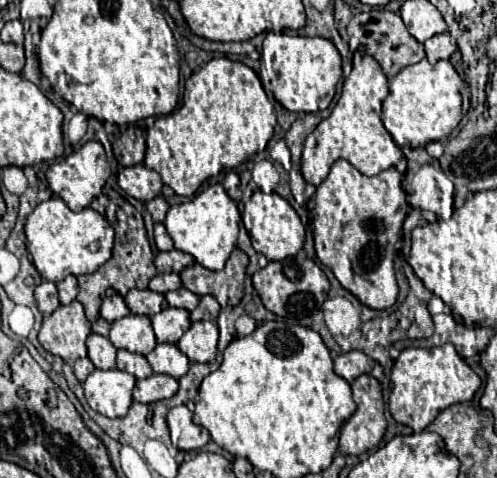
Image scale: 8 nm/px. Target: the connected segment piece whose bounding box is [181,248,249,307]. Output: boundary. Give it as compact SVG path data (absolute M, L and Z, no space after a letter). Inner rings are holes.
M239 248L231 253L223 271L209 271L199 263L193 263L181 271L183 287L197 295L213 295L221 307L235 307L243 299L243 279L249 258Z

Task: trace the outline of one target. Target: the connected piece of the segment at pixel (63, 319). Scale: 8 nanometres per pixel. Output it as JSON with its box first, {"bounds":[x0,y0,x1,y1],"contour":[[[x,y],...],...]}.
{"bounds":[39,301,91,363],"contour":[[[73,301],[69,305],[59,305],[59,309],[43,317],[39,343],[47,353],[71,363],[79,357],[87,357],[85,341],[89,333],[91,323],[85,317],[83,305]]]}

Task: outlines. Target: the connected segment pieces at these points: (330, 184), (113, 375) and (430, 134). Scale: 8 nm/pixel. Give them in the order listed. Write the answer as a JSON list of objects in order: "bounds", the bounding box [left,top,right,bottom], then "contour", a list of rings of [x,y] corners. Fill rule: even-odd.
[{"bounds":[313,159,411,309],"contour":[[[337,159],[331,165],[327,179],[315,191],[315,219],[313,219],[313,237],[315,237],[315,251],[323,265],[327,265],[337,281],[351,291],[363,305],[371,309],[389,309],[399,293],[393,269],[395,245],[401,239],[403,221],[411,209],[407,203],[407,195],[401,187],[401,173],[395,167],[381,171],[375,177],[367,177],[359,173],[349,161]]]},{"bounds":[83,369,135,419],"contour":[[[95,369],[83,381],[85,397],[91,409],[107,415],[111,419],[123,417],[133,403],[131,391],[135,387],[135,377],[119,369]]]},{"bounds":[381,59,463,147],"contour":[[[427,59],[407,65],[389,83],[389,95],[383,101],[381,121],[399,147],[425,147],[431,141],[443,141],[461,121],[461,87],[463,79],[449,61],[431,65]]]}]

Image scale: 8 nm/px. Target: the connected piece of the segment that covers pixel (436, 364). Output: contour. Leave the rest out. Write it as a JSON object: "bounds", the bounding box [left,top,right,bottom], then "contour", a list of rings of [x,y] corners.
{"bounds":[389,343,481,432],"contour":[[[451,343],[423,349],[407,347],[397,357],[391,371],[391,391],[389,391],[389,411],[397,423],[421,432],[443,409],[471,401],[475,391],[481,387],[479,375],[457,355]]]}

